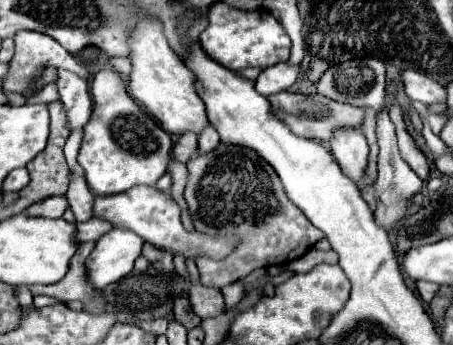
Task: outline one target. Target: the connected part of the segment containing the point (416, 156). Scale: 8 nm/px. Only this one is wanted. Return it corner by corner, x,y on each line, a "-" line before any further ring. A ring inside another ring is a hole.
392,102
390,106
390,120
394,122
396,126
396,136
398,136
398,148
400,148
400,154
404,158
404,162
422,178
422,180
428,180
428,174
430,174
430,164
424,156
424,152
420,148
416,148
414,140
410,138
410,134
406,132
406,124
404,124
404,118
402,118
402,110
396,102

